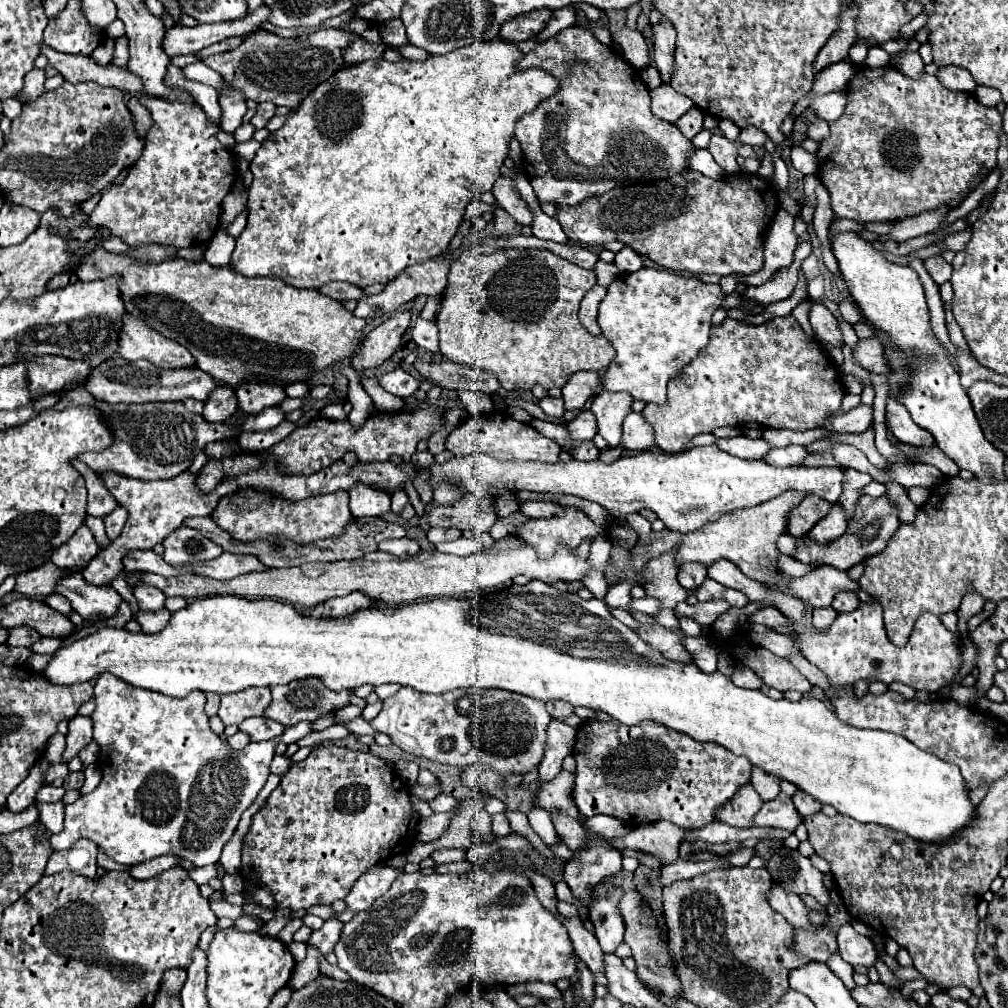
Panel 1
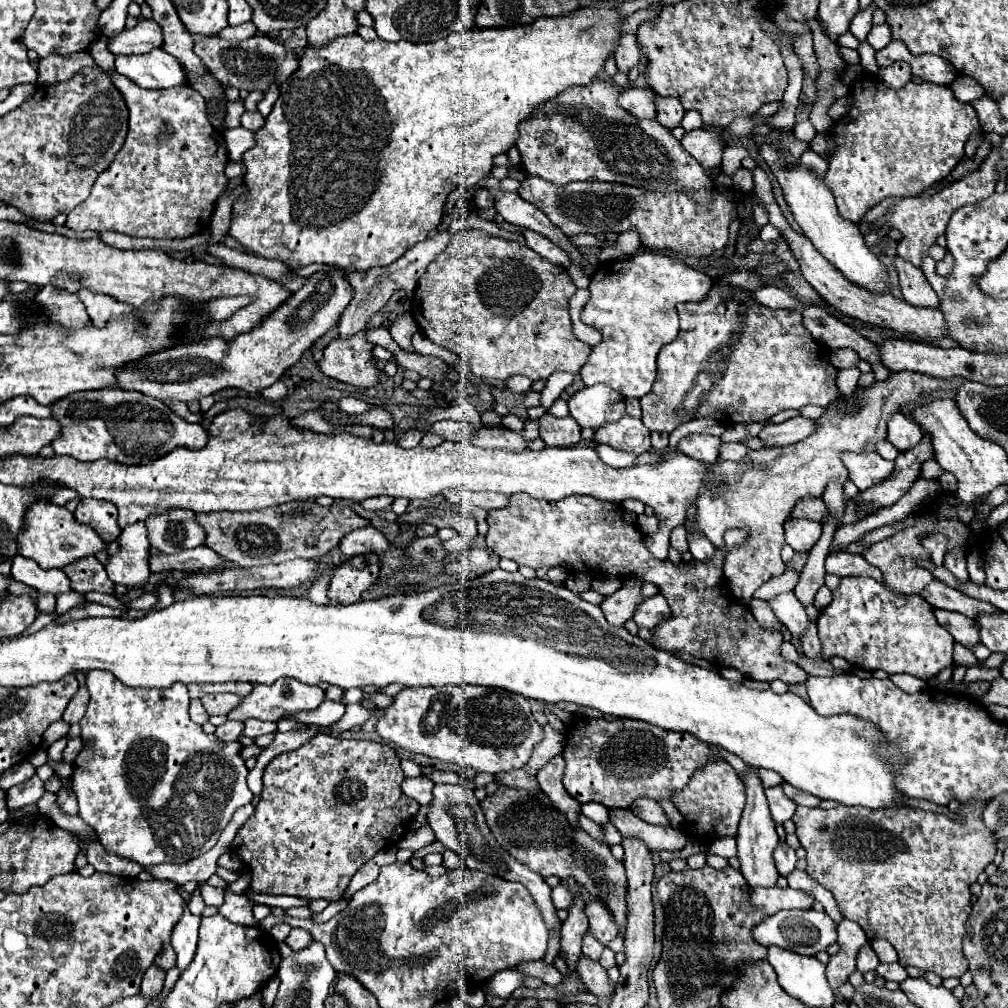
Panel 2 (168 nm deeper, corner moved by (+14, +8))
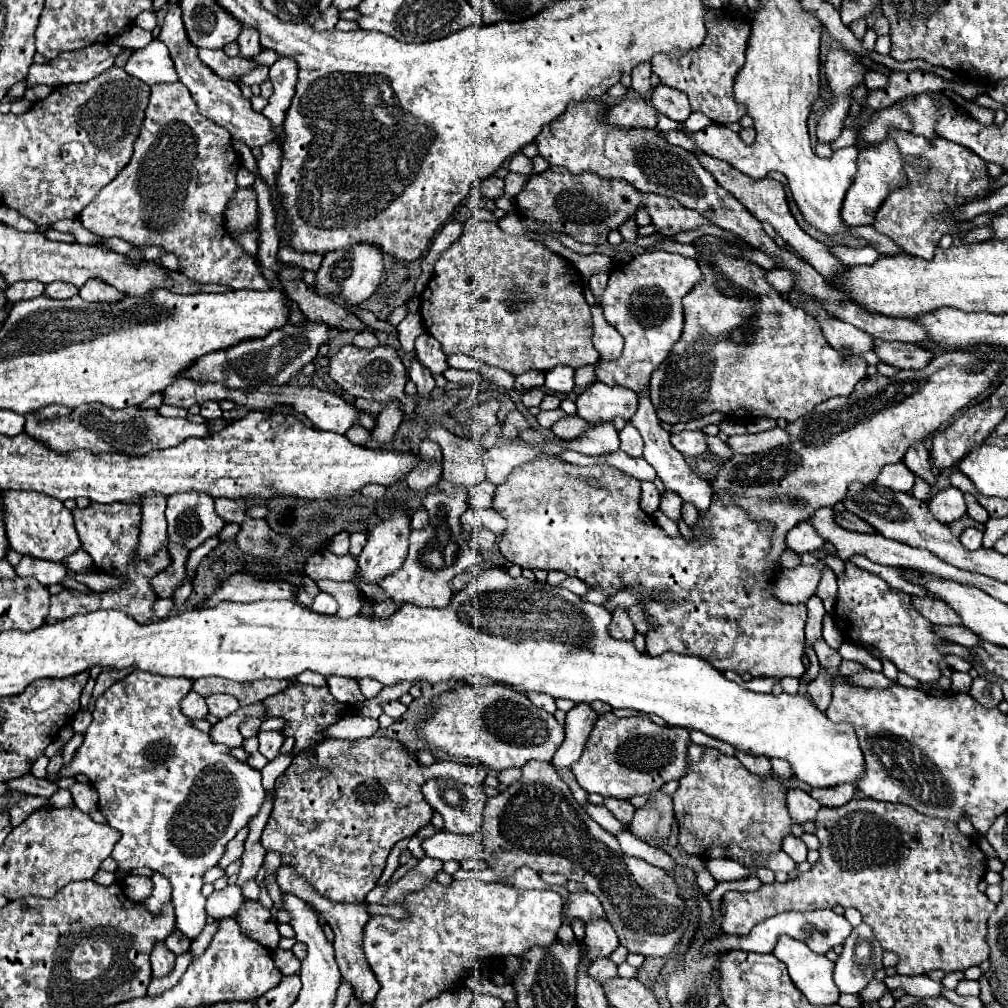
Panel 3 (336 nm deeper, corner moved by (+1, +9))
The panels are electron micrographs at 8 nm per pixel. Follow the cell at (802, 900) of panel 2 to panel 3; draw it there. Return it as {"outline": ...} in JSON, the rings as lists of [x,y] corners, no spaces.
{"outline":[[[851,800],[839,808],[821,808],[815,820],[815,836],[821,842],[821,858],[809,872],[783,884],[763,884],[757,892],[727,892],[721,902],[721,930],[725,934],[747,936],[751,928],[779,912],[787,910],[821,910],[821,908],[857,908],[863,922],[873,928],[883,950],[895,952],[899,962],[897,974],[913,976],[931,970],[955,972],[979,966],[989,958],[987,920],[995,912],[995,904],[979,892],[977,884],[987,872],[985,854],[979,846],[957,830],[957,824],[921,816],[905,804],[889,804],[877,800]]]}

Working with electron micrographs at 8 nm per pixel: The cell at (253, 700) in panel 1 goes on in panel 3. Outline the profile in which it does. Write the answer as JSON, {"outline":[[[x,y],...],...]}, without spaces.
{"outline":[[[211,694],[205,698],[209,714],[213,714],[215,718],[225,718],[229,714],[233,714],[235,710],[239,710],[239,702],[237,698],[229,696],[229,694]]]}

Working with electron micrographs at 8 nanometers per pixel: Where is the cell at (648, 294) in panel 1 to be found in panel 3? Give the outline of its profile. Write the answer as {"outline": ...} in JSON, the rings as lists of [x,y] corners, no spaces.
{"outline":[[[645,252],[629,264],[609,274],[603,296],[605,320],[625,338],[623,354],[609,364],[597,364],[597,378],[605,384],[617,384],[641,392],[649,384],[653,368],[657,368],[677,342],[683,330],[681,300],[701,280],[697,260],[671,252]]]}

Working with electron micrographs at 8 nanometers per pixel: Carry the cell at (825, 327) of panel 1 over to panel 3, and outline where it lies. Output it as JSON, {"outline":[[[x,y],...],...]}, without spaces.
{"outline":[[[875,340],[875,352],[881,358],[881,362],[891,364],[901,370],[921,370],[933,358],[929,350],[917,344],[905,344],[905,342]]]}

